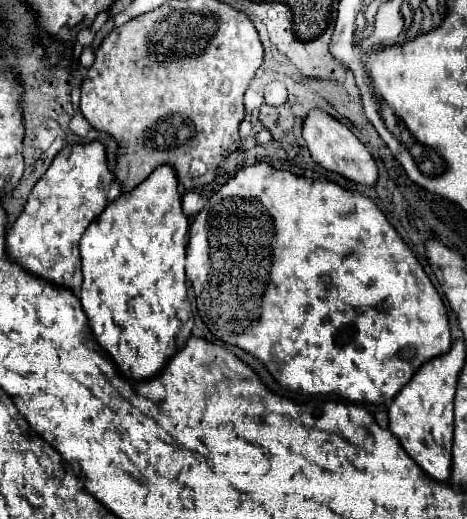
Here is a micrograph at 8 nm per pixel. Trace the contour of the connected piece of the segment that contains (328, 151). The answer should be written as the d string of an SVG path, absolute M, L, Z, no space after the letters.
M315 108L309 112L309 116L303 122L303 138L305 138L305 144L309 148L313 162L319 164L321 168L335 172L361 186L375 186L375 182L379 178L377 164L375 164L373 156L369 154L369 150L365 148L365 144L345 124L341 124L327 112Z

